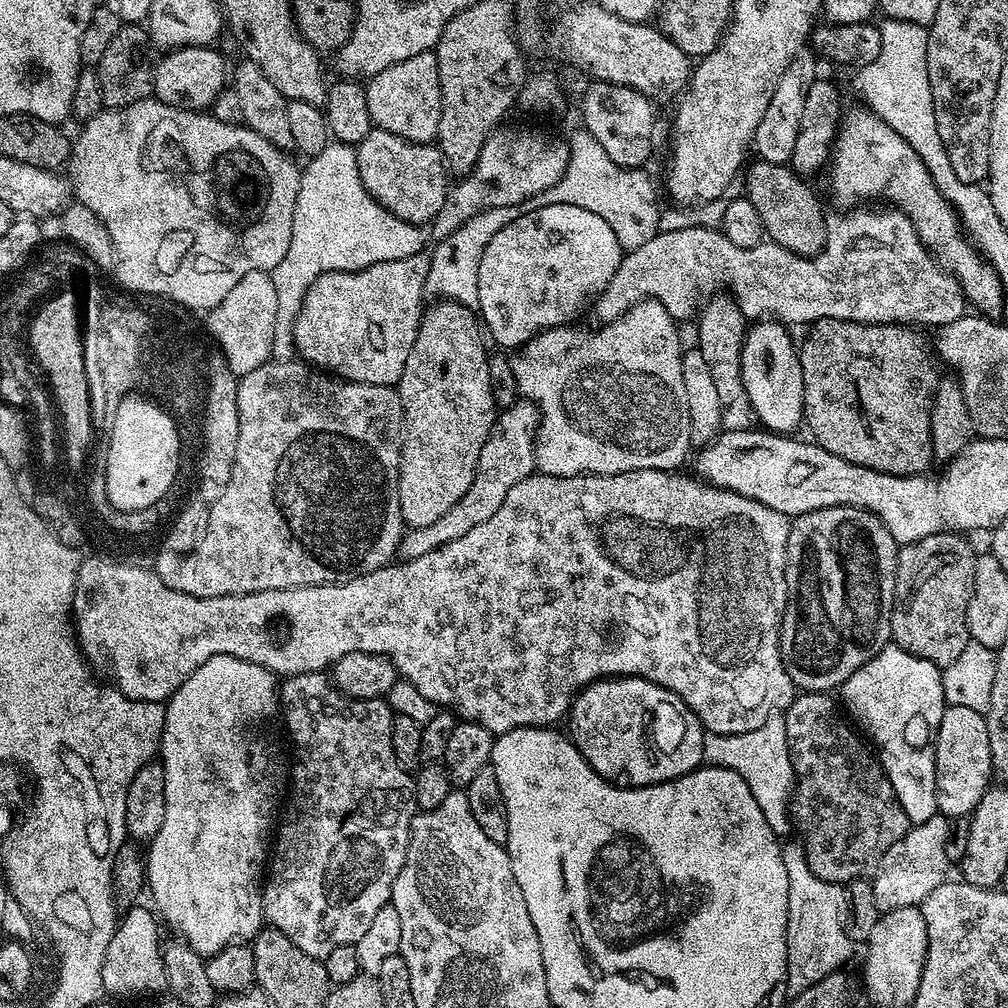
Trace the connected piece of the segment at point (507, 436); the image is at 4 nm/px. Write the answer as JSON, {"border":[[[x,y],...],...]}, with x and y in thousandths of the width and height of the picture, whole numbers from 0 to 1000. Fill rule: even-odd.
{"border":[[[504,411],[497,412],[488,420],[488,426],[480,439],[480,446],[474,450],[472,473],[470,478],[466,478],[466,486],[462,486],[462,490],[458,490],[458,494],[454,498],[450,498],[450,502],[446,502],[446,506],[442,506],[442,510],[438,510],[438,514],[435,514],[435,518],[427,518],[427,522],[419,522],[418,524],[405,524],[398,532],[395,545],[395,552],[398,557],[419,554],[419,550],[427,550],[432,544],[438,544],[446,538],[450,538],[450,534],[458,534],[458,530],[462,530],[462,526],[470,526],[470,522],[482,518],[482,514],[487,514],[492,509],[494,502],[498,502],[502,490],[506,490],[507,484],[515,476],[529,471],[532,459],[531,432],[533,422],[531,420],[519,421],[516,417],[508,418],[502,412]]]}

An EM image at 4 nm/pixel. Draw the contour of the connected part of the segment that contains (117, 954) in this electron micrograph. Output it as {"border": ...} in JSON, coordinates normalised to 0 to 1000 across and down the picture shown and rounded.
{"border":[[[135,897],[122,906],[109,938],[106,938],[101,958],[101,974],[104,985],[109,988],[111,986],[117,990],[133,990],[159,983],[162,985],[166,981],[161,932],[157,929],[159,917],[149,901],[147,903],[139,899]]]}

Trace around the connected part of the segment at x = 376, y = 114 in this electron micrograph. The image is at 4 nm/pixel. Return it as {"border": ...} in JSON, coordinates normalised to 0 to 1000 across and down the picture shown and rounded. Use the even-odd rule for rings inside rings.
{"border":[[[432,51],[411,54],[411,58],[403,58],[403,62],[379,69],[364,80],[361,92],[372,126],[408,143],[428,143],[433,139],[435,121],[438,117],[438,97]]]}

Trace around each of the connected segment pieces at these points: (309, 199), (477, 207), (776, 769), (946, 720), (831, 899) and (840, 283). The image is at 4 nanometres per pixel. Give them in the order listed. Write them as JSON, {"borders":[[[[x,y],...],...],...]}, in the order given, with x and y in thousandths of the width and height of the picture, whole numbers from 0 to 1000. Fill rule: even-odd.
{"borders":[[[[327,141],[323,145],[323,149],[319,149],[319,153],[309,156],[305,160],[306,164],[301,164],[298,172],[298,184],[294,189],[294,199],[292,200],[292,220],[290,221],[290,231],[288,232],[288,248],[284,248],[284,256],[280,256],[280,260],[276,260],[276,264],[271,266],[268,273],[272,280],[272,292],[276,292],[276,308],[274,309],[274,318],[272,319],[272,339],[270,347],[273,356],[289,357],[292,353],[292,342],[290,339],[290,323],[294,319],[294,313],[298,310],[298,304],[302,299],[302,293],[305,292],[306,286],[319,272],[324,270],[353,270],[356,266],[363,264],[371,264],[375,260],[391,260],[395,256],[407,256],[411,252],[422,249],[423,243],[426,241],[427,234],[418,223],[408,222],[399,216],[395,216],[391,212],[387,212],[387,208],[380,206],[374,198],[363,188],[363,185],[359,185],[359,177],[355,173],[355,161],[353,160],[353,149],[348,143],[338,143],[336,141]]],[[[497,126],[484,136],[478,145],[478,153],[467,171],[459,176],[457,183],[449,182],[444,194],[438,200],[438,208],[427,219],[430,239],[440,238],[454,224],[458,224],[470,212],[496,203],[516,202],[535,190],[541,190],[560,175],[563,164],[563,144],[552,135],[531,131],[528,127]]],[[[774,708],[760,712],[760,716],[752,720],[752,724],[723,730],[702,726],[698,731],[698,752],[707,762],[719,762],[728,764],[728,768],[736,768],[740,780],[744,782],[780,782],[786,785],[788,781],[786,749],[782,747],[780,732],[780,716]]],[[[939,700],[929,725],[929,805],[932,809],[947,812],[963,811],[985,777],[982,752],[982,724],[979,709],[958,700]]],[[[793,840],[782,841],[776,847],[776,855],[780,855],[780,871],[784,871],[784,899],[782,900],[782,988],[788,989],[796,986],[796,982],[800,982],[804,978],[808,978],[808,974],[812,974],[815,970],[819,970],[823,966],[834,963],[838,958],[837,955],[845,948],[845,940],[847,934],[841,930],[841,925],[837,922],[837,914],[841,904],[841,887],[836,877],[824,877],[815,871],[812,871],[812,867],[808,867],[808,863],[804,863],[804,859],[800,855],[800,847]]],[[[845,208],[841,214],[833,214],[830,218],[827,216],[821,218],[821,239],[817,242],[817,249],[812,251],[808,255],[787,254],[784,248],[780,248],[776,244],[765,240],[759,240],[748,244],[747,246],[733,246],[728,244],[728,240],[724,240],[717,232],[717,229],[709,226],[681,226],[677,228],[669,228],[667,231],[652,230],[649,236],[645,236],[645,240],[641,240],[641,244],[633,244],[633,248],[622,251],[616,257],[613,268],[609,272],[609,276],[605,276],[605,280],[601,284],[601,288],[590,295],[589,306],[591,302],[592,318],[602,319],[604,317],[612,317],[614,313],[627,306],[629,302],[635,301],[637,298],[649,297],[658,304],[667,313],[667,316],[672,319],[678,319],[691,313],[692,302],[690,306],[690,298],[697,299],[699,296],[705,295],[707,291],[718,281],[724,282],[728,287],[730,302],[733,303],[738,313],[739,318],[742,319],[773,319],[779,323],[787,323],[786,321],[805,322],[808,317],[815,315],[835,315],[836,317],[846,317],[852,321],[896,321],[898,323],[914,323],[913,321],[923,321],[922,323],[930,323],[941,321],[950,315],[954,315],[958,312],[958,295],[952,288],[952,281],[948,279],[948,275],[941,272],[926,255],[913,238],[913,233],[907,228],[907,224],[903,220],[903,216],[898,214],[892,208],[877,208],[881,210],[857,210],[861,208]]]]}

